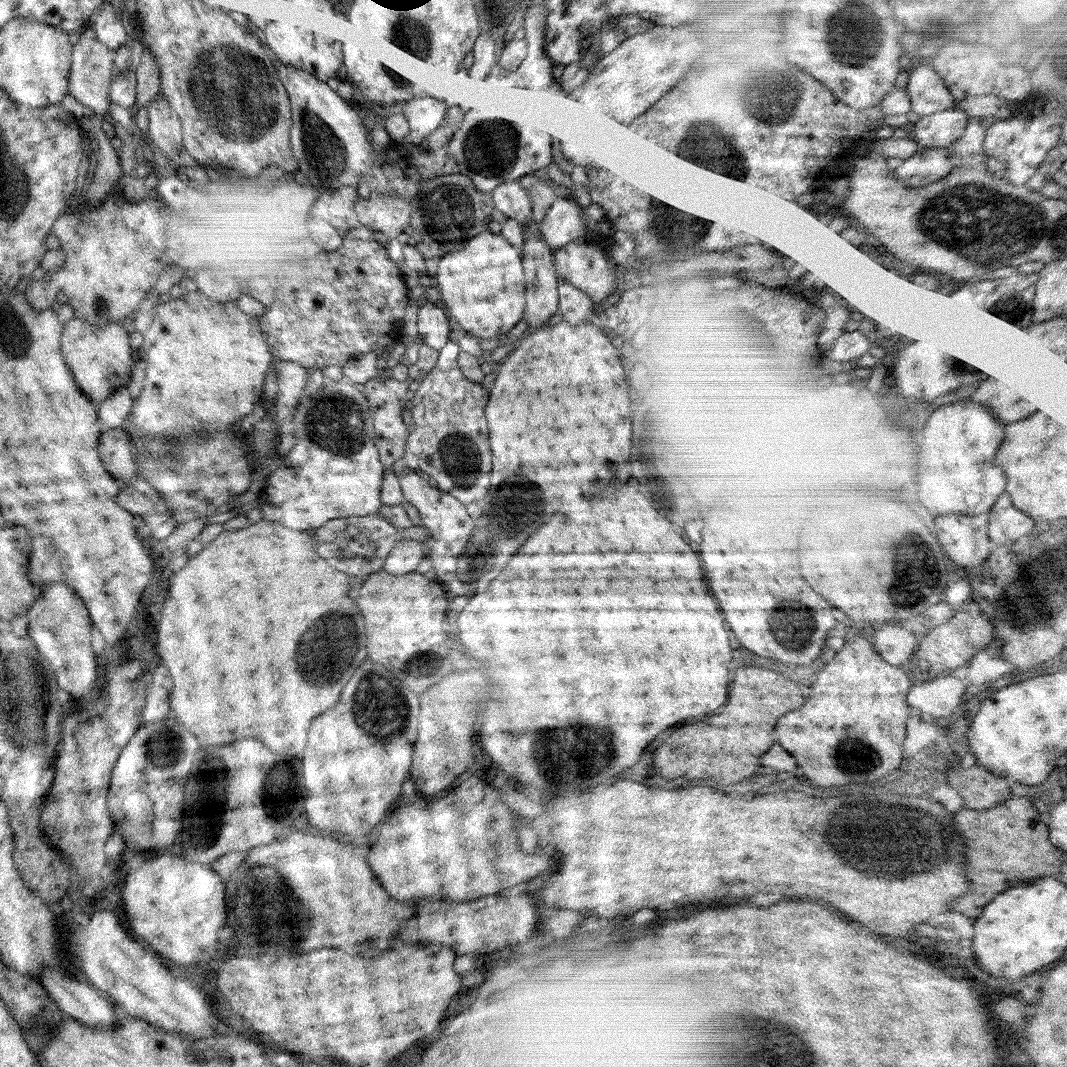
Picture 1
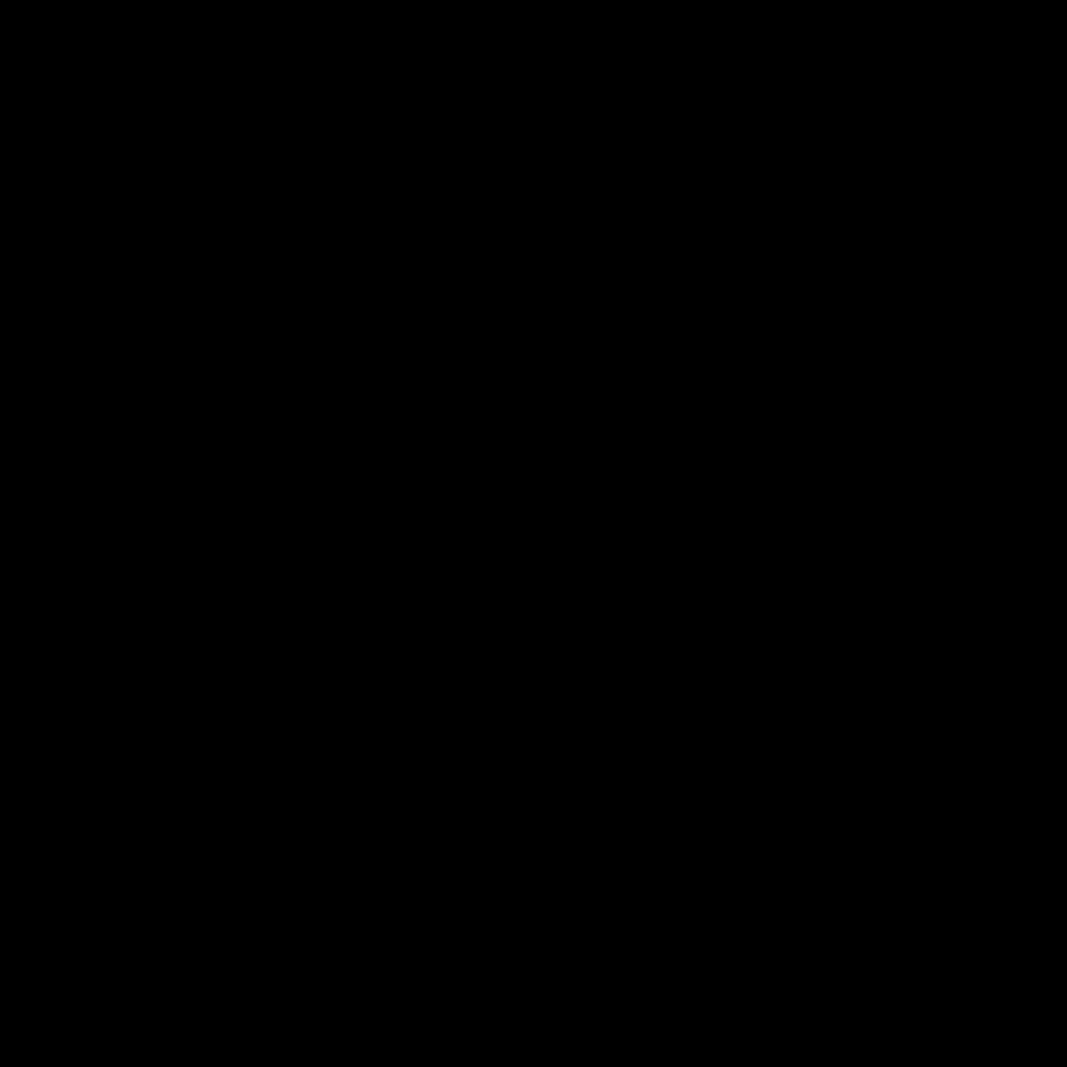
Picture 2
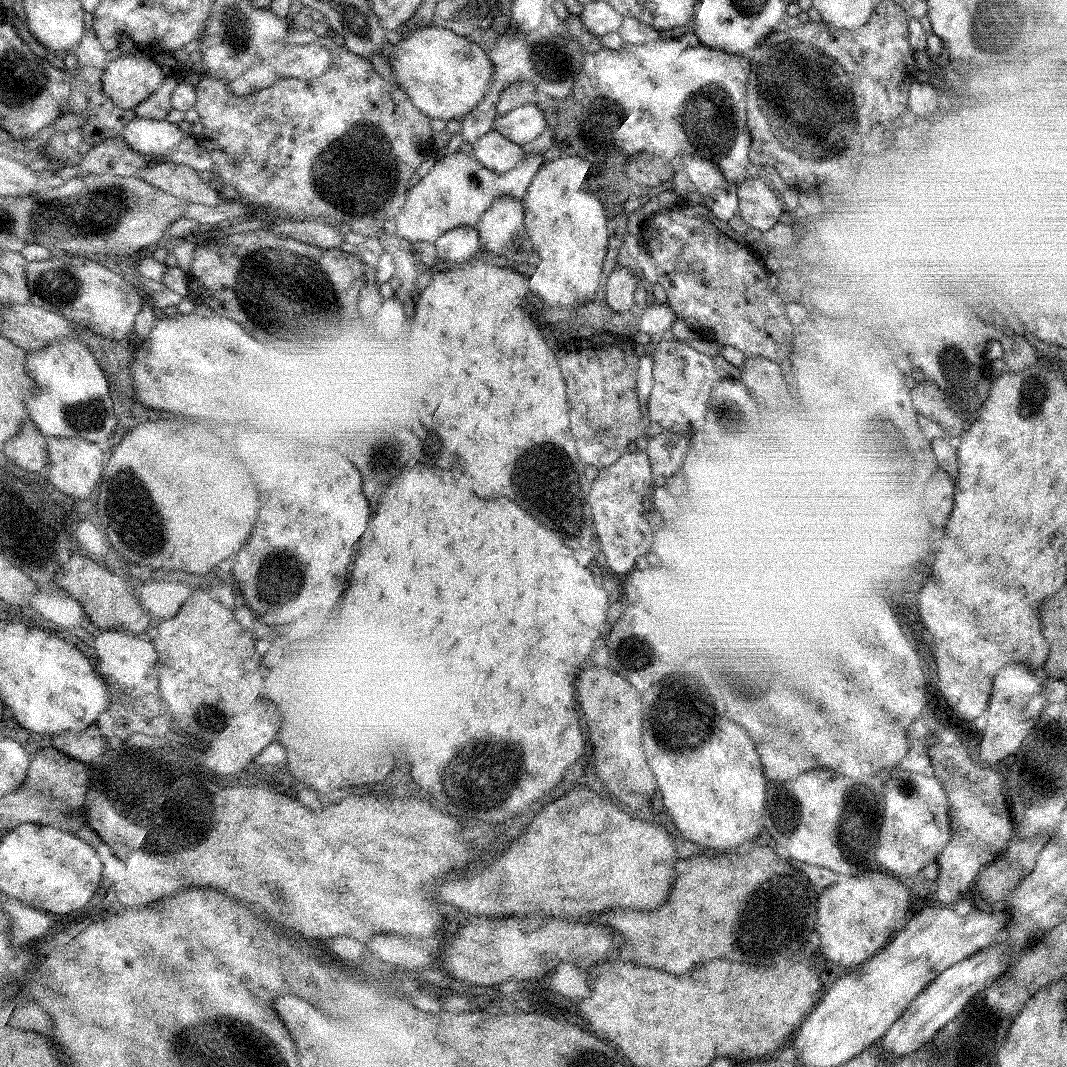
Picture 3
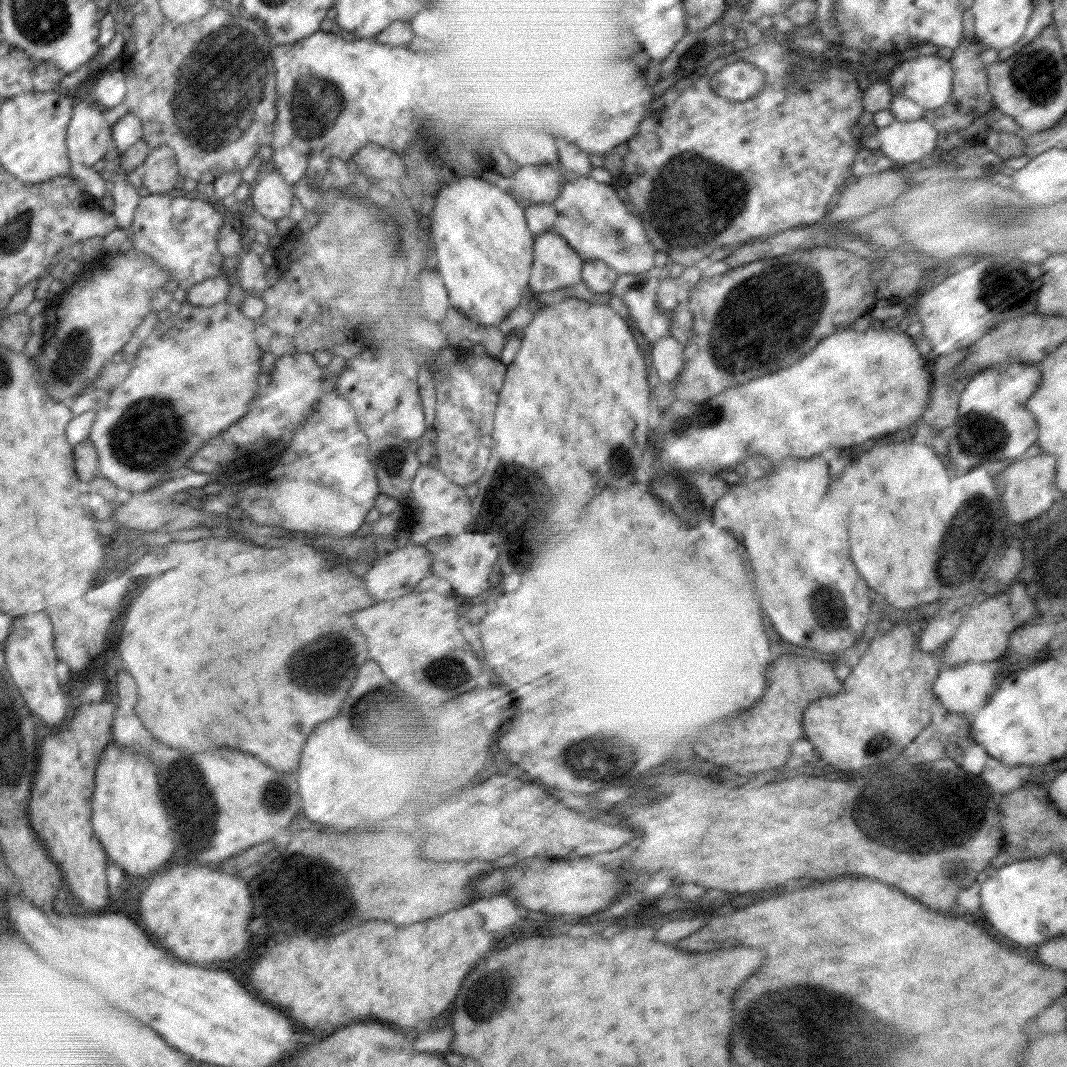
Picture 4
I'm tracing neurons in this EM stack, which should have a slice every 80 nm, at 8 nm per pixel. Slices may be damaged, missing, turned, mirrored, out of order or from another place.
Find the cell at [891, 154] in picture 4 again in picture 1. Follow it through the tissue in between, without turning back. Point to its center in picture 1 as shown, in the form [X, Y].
[943, 130]

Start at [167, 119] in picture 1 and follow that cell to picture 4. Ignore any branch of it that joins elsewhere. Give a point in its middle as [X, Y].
[161, 176]

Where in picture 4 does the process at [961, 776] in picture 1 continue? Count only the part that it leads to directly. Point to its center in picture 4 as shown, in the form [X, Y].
[1003, 779]

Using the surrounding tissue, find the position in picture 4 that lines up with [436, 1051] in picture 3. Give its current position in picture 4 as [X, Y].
[595, 977]

